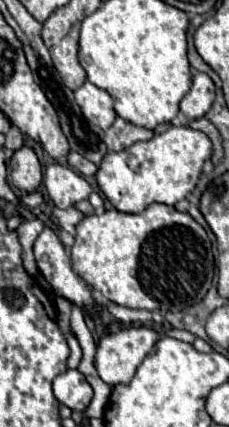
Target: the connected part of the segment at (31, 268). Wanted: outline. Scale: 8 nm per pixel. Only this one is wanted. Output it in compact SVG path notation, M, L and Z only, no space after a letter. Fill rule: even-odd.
M40 219L24 221L18 227L18 237L20 237L20 245L22 245L22 263L24 263L26 273L32 275L32 277L38 275L38 269L36 269L36 263L34 263L34 255L32 255L32 245L34 245L36 237L42 233L42 229L44 229L44 223Z

